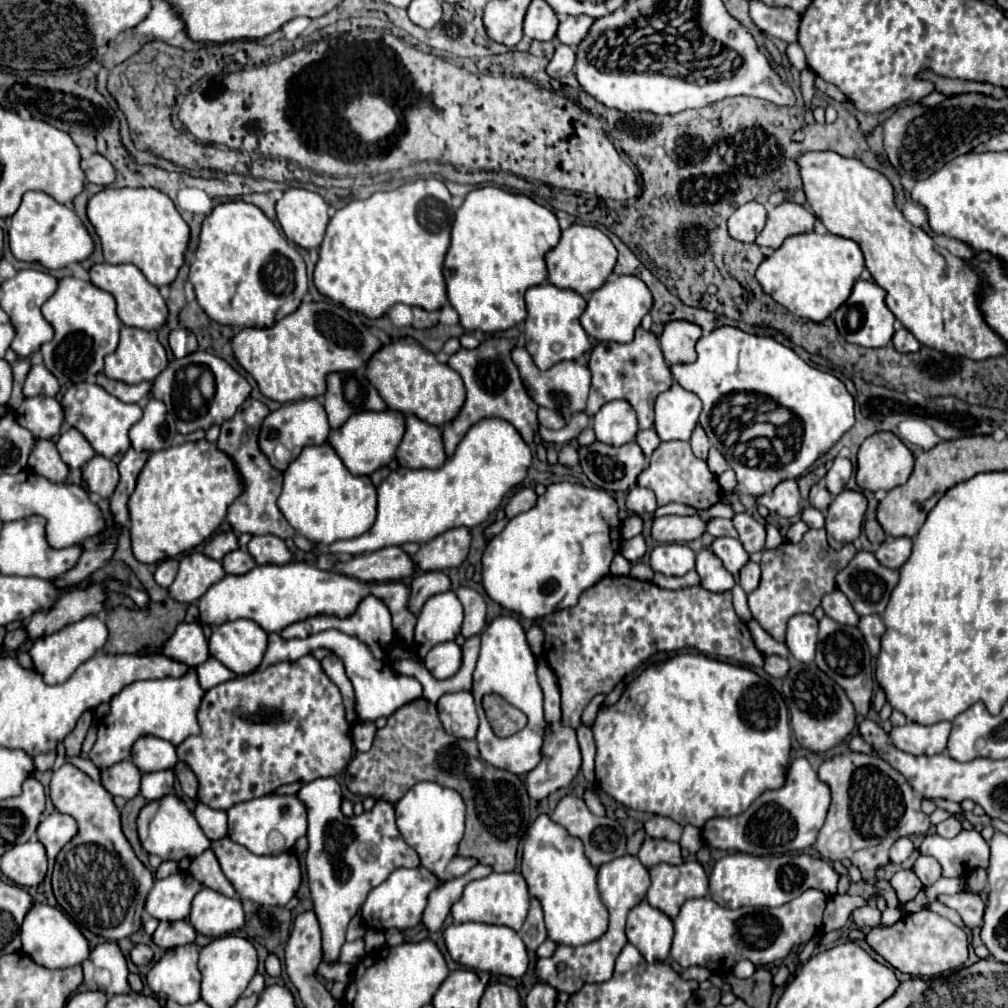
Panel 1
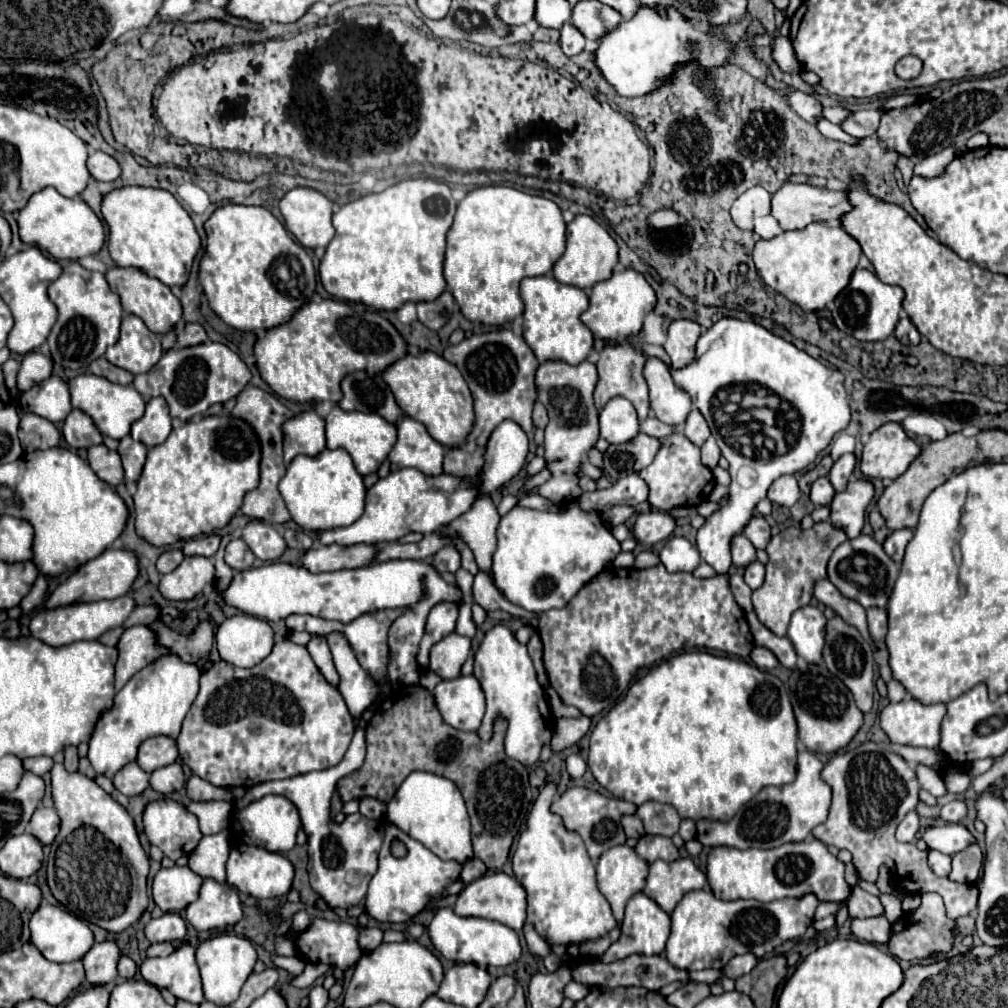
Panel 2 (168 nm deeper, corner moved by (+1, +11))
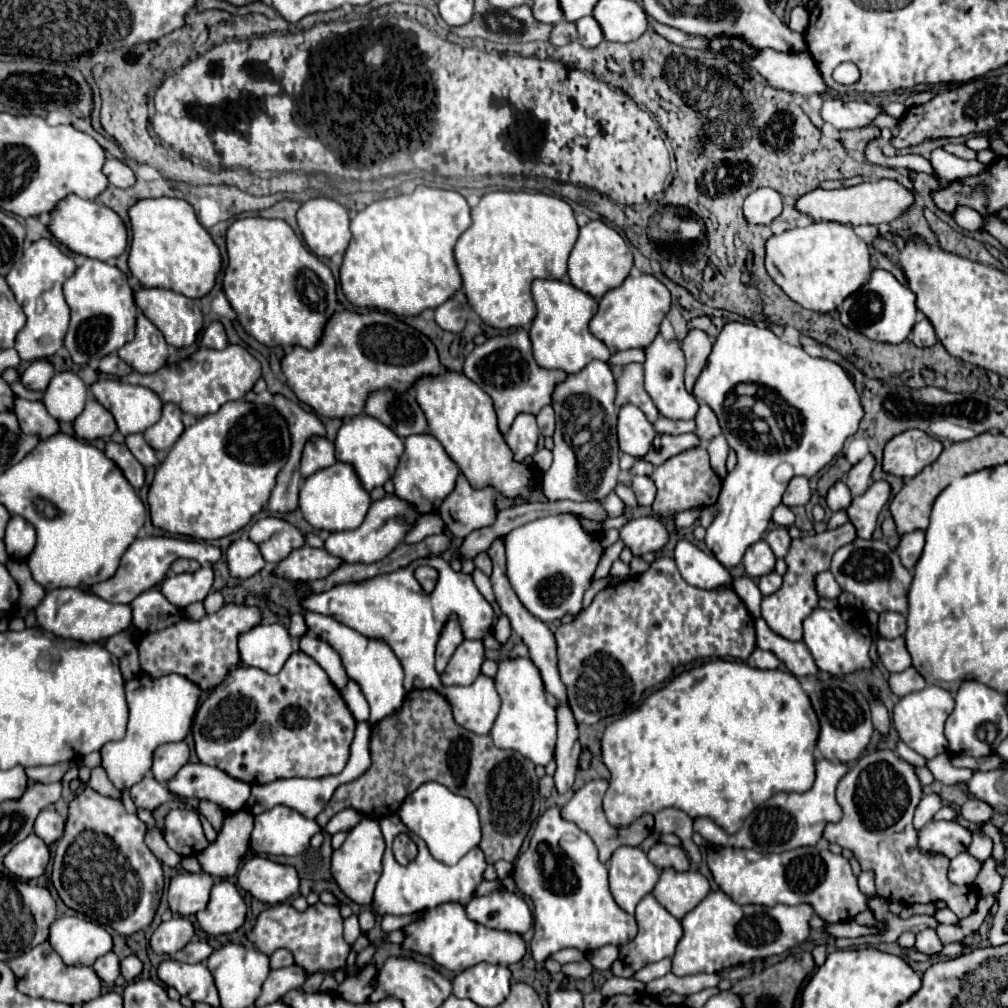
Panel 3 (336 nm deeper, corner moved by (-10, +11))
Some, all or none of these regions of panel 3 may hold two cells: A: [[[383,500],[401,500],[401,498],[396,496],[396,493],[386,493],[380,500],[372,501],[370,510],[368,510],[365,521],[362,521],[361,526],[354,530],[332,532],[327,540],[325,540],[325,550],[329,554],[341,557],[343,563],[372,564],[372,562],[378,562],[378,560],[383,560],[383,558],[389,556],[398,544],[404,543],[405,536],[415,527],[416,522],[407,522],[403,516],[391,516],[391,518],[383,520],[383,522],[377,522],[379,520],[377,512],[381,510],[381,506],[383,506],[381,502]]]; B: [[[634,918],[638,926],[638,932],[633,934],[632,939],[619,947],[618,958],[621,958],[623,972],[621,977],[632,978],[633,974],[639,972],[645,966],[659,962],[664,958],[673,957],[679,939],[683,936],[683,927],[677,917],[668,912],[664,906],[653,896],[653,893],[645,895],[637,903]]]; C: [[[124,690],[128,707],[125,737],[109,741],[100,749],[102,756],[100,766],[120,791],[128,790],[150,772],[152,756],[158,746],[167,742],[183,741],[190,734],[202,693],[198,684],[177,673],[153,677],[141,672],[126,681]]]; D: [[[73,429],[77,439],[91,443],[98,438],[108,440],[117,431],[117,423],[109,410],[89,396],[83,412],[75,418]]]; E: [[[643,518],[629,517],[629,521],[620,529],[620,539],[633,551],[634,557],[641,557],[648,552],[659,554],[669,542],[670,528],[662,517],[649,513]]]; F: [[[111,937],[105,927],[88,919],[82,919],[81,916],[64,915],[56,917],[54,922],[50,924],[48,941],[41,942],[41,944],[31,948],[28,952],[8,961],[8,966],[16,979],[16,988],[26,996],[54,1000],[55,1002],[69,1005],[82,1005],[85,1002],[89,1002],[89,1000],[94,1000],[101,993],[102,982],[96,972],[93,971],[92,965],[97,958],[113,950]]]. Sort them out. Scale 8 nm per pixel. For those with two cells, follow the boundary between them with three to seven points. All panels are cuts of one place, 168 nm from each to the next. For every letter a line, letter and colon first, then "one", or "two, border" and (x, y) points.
A: one
B: one
C: one
D: one
E: one
F: two, border (48, 940), (52, 949), (64, 963), (91, 966)

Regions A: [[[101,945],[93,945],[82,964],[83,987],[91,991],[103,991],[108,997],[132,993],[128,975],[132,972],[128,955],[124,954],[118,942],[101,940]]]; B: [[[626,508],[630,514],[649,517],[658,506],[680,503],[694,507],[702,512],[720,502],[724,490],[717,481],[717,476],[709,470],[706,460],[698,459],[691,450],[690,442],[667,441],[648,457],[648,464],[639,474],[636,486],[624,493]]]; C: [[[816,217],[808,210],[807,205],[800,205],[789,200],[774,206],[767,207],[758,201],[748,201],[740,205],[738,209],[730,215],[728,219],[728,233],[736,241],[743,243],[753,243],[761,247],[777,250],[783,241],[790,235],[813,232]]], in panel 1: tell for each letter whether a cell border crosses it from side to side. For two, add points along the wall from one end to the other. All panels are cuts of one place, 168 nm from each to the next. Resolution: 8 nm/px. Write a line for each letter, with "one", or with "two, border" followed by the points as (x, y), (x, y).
A: one
B: two, border (636, 486), (649, 488), (654, 493), (658, 505)
C: two, border (767, 208), (764, 225), (754, 241)

